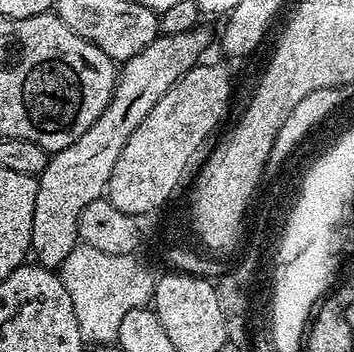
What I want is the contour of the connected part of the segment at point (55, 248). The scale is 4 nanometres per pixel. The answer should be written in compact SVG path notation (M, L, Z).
M199 26L188 30L184 34L172 34L171 36L159 35L151 44L144 46L140 54L136 54L131 60L125 61L121 65L117 81L114 86L114 93L100 118L72 146L64 146L64 150L53 153L50 160L44 166L44 170L38 176L38 189L36 190L36 210L32 214L32 238L30 246L32 256L42 267L51 270L61 269L64 258L72 254L74 245L79 243L78 239L78 219L88 206L88 202L103 199L108 182L112 178L112 166L116 166L116 158L120 158L120 150L124 150L124 142L132 138L132 130L144 122L144 117L168 90L177 84L179 78L193 68L195 64L203 59L206 47L210 44L210 32L205 26Z

